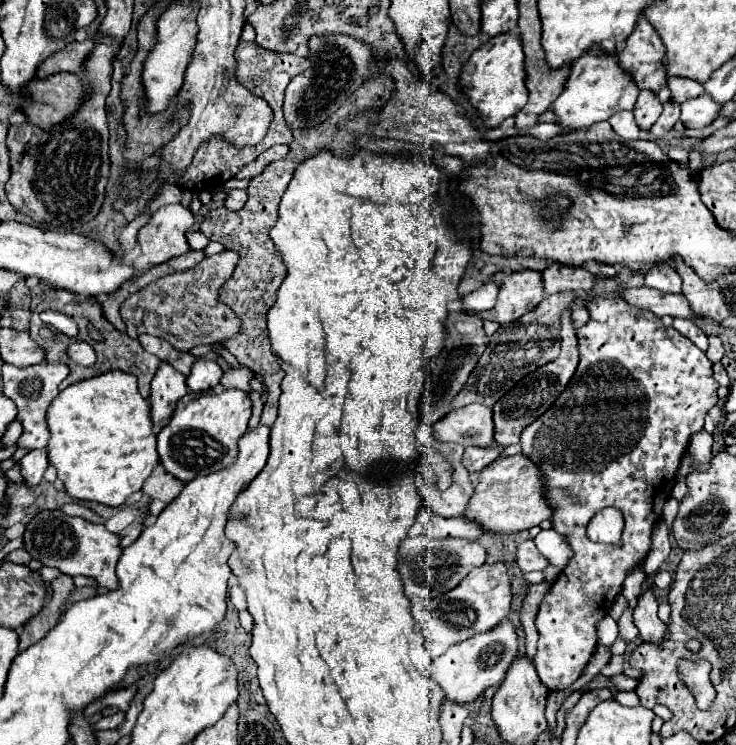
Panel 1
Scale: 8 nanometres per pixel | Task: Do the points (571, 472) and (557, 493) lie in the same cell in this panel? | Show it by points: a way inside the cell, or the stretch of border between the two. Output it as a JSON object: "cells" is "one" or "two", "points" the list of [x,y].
{"cells":"one","points":[[550,489]]}

